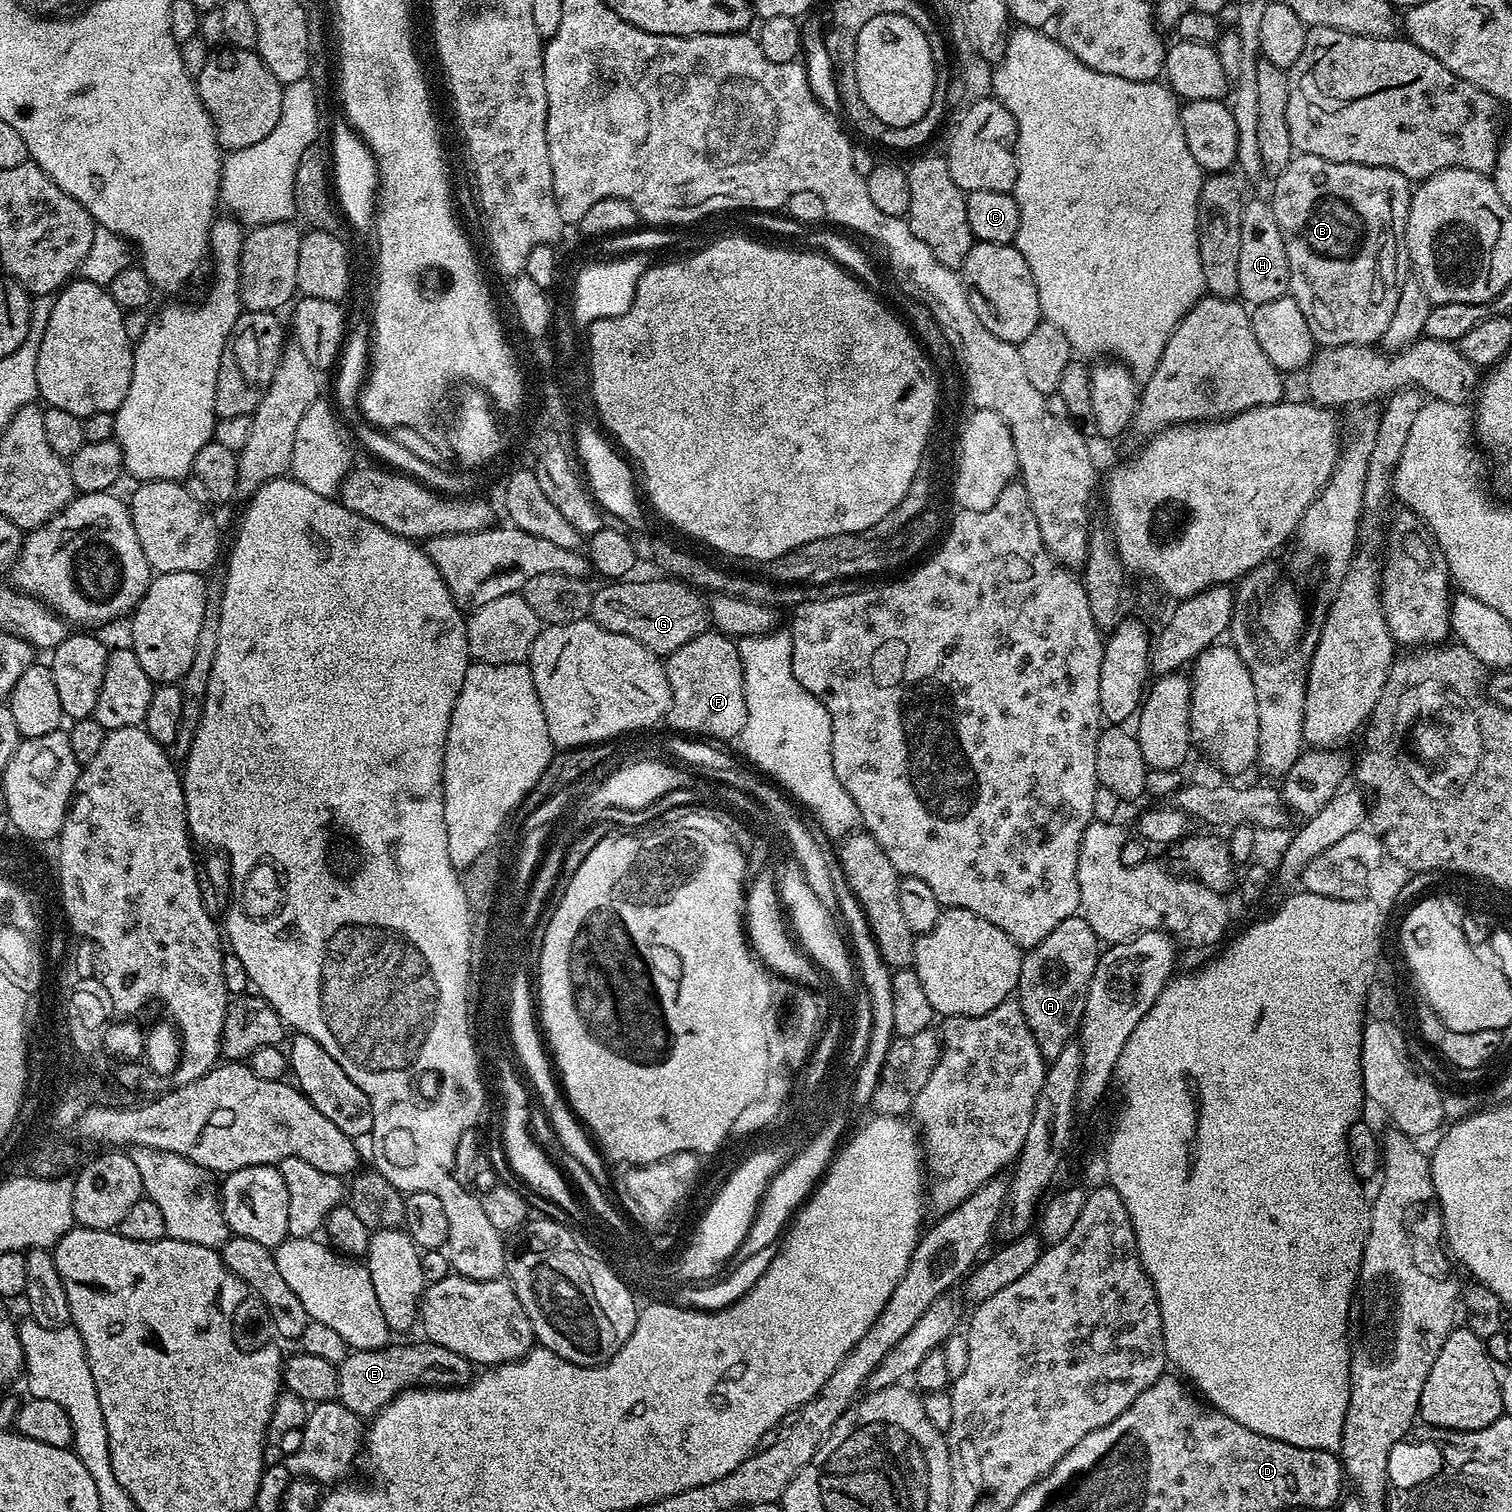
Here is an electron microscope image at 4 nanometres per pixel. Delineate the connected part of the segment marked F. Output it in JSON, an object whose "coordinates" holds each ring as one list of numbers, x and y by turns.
{"coordinates":[[719,630,706,631,670,653,664,669,670,690,674,690,677,697,671,717,680,734,695,734,716,742,735,741,739,737,746,726,746,698,740,649,733,637]]}

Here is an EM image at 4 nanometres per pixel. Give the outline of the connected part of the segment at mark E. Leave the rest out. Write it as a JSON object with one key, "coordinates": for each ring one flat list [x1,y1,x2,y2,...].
{"coordinates":[[429,1340,416,1344,385,1345,382,1348,357,1348,349,1351,337,1367,338,1403,356,1416,371,1418,386,1407,393,1397,410,1387,451,1387,466,1384,474,1366,460,1354]]}

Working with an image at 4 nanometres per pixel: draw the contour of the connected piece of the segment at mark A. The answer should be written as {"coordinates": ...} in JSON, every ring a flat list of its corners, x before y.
{"coordinates":[[1077,914,1066,918,1066,922,1058,922,1058,926,1054,926,1054,930,1050,930,1050,934,1046,934,1046,938,1038,942,1038,946,1023,953,1018,999,1022,1006,1022,1014,1026,1014,1026,1026,1030,1026,1030,1034,1034,1034,1034,1042,1038,1042,1038,1050,1043,1054,1045,1061,1050,1062,1058,1058,1063,1048,1073,1043,1080,1027,1080,1020,1084,1017,1086,994,1100,961,1101,951,1102,941,1096,937,1094,930,1090,930,1084,917]]}

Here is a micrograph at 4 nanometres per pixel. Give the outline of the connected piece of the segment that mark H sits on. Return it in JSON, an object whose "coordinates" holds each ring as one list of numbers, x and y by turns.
{"coordinates":[[1249,199,1242,214,1242,246,1238,249,1239,299,1252,306,1274,302,1274,298,1289,295,1289,282,1290,266,1286,258,1286,246,1282,242,1282,230,1274,218,1271,203,1267,199]]}

